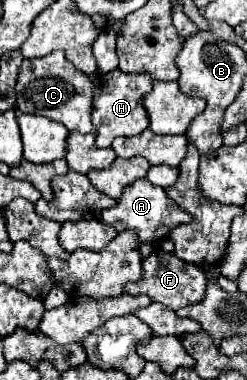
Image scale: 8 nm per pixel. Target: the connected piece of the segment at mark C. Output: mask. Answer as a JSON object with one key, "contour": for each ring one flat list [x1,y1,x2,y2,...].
{"contour":[[50,52,42,58,24,58,20,66,20,76,16,82,18,108,22,112,42,114,50,120,64,124,68,130,78,132,94,132,94,124,90,120,92,112,92,80,78,72,70,60,66,60,64,52]]}

